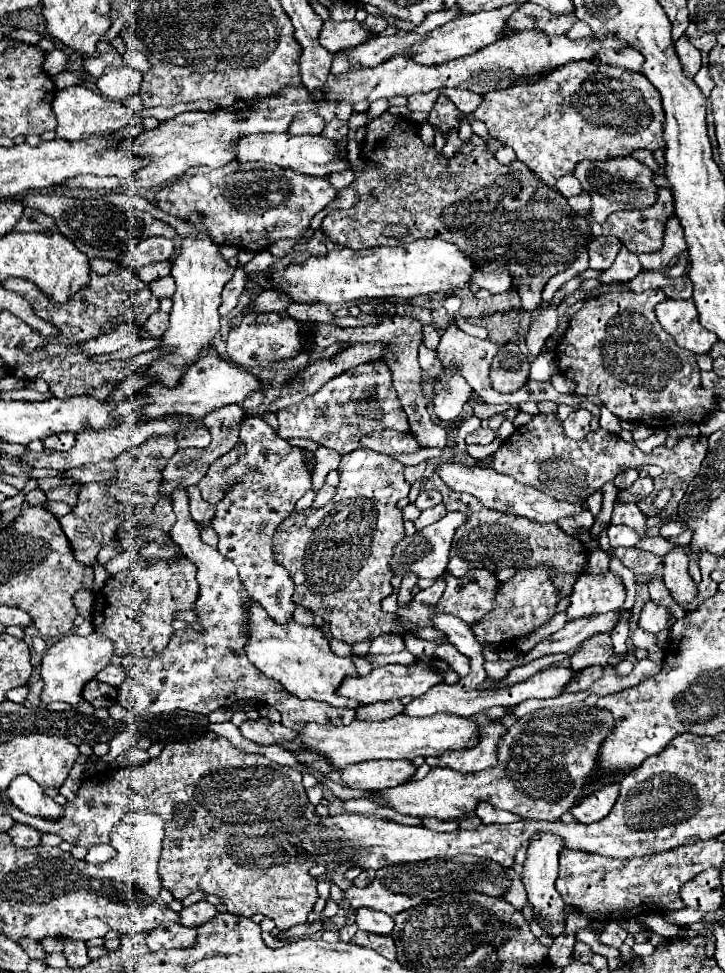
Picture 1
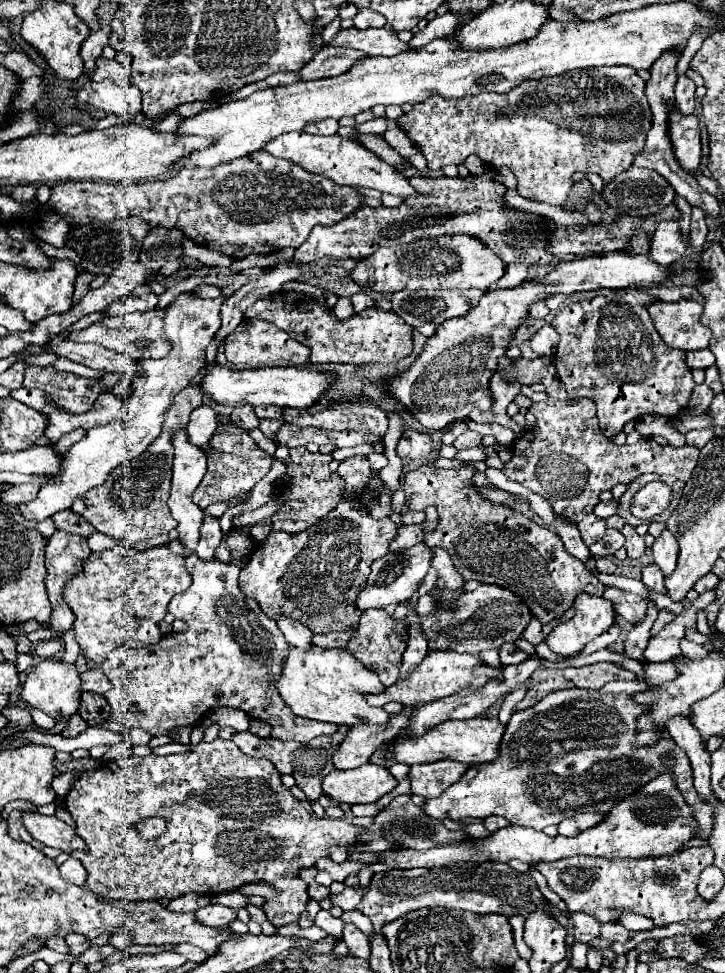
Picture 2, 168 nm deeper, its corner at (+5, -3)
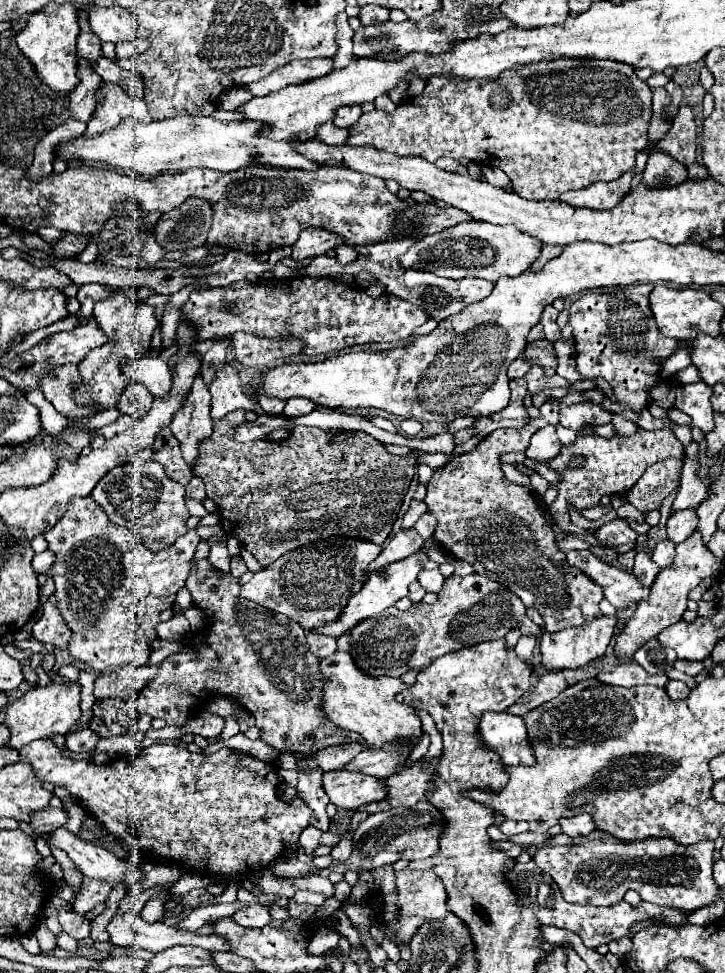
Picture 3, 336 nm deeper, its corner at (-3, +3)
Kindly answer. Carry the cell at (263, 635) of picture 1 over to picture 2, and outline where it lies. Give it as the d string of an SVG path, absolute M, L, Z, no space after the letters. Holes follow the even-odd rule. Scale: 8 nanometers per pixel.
M313 646L307 652L301 652L299 648L289 648L289 658L283 666L283 674L281 680L277 682L277 692L281 694L281 698L287 702L287 706L301 718L311 718L317 722L333 722L339 726L355 726L355 724L387 724L389 722L389 714L383 708L373 708L367 704L365 696L367 694L377 694L383 692L383 684L377 680L377 674L369 672L369 668L365 668L359 660L355 660L347 650L321 650L317 646Z

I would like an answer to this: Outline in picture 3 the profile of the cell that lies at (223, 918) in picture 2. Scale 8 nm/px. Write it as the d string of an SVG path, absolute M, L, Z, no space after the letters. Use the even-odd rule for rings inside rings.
M255 904L255 906L245 906L245 908L237 910L237 912L231 916L231 920L235 920L237 924L241 924L241 926L245 926L245 928L263 928L265 924L271 922L271 918L269 918L269 908L267 908L267 906L259 906L259 904Z

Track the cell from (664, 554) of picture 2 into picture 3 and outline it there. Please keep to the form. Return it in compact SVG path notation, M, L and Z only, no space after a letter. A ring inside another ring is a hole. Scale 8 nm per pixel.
M681 510L669 516L667 520L667 538L673 544L681 544L685 542L697 528L697 514L695 510Z

